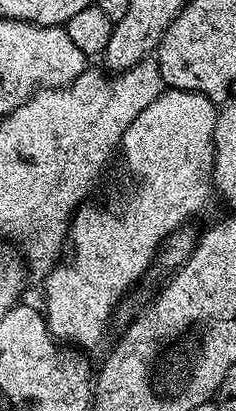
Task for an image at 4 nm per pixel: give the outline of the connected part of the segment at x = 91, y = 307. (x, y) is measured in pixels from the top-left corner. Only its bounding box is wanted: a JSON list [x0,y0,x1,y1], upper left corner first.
[45,88,217,350]

